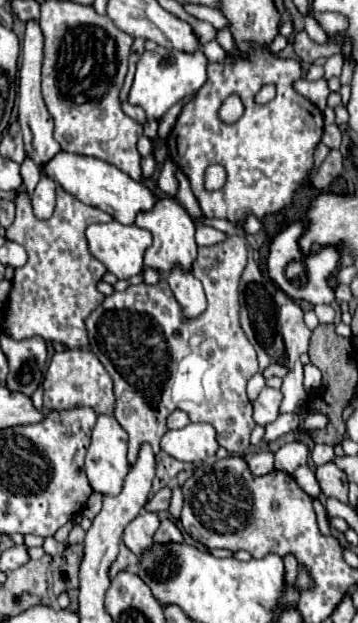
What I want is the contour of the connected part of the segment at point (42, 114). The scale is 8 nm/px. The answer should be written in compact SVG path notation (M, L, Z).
M27 21L23 41L23 63L19 69L19 123L23 129L25 151L37 165L47 163L55 153L61 151L59 143L53 139L53 121L41 97L41 61L43 61L43 33L39 29L39 21Z

